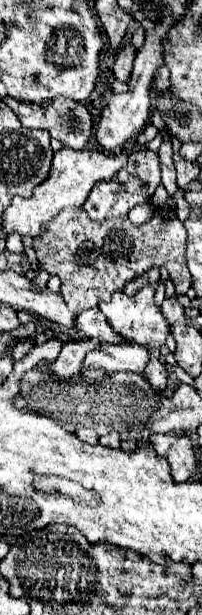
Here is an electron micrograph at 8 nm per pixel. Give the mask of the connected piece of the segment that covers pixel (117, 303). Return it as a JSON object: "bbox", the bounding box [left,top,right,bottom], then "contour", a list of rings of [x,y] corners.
{"bbox":[98,284,170,392],"contour":[[[148,284],[144,288],[140,288],[136,294],[128,296],[124,290],[118,290],[112,294],[110,300],[100,302],[98,308],[102,310],[102,314],[106,316],[106,320],[110,320],[110,326],[120,332],[122,336],[126,336],[128,342],[136,342],[142,344],[146,348],[150,348],[150,364],[146,366],[146,378],[152,384],[152,388],[156,392],[162,392],[166,388],[166,370],[160,364],[160,346],[166,344],[166,338],[170,334],[170,326],[162,314],[162,308],[154,302],[154,294],[156,294],[156,286]]]}

